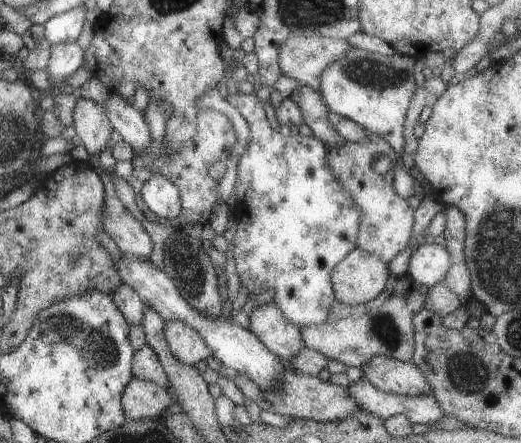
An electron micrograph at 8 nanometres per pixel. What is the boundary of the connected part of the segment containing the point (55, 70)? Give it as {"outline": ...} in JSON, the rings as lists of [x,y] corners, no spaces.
{"outline":[[[56,43],[50,46],[50,57],[44,71],[48,74],[51,85],[45,93],[55,93],[68,90],[66,78],[71,76],[83,63],[83,51],[75,43]]]}

